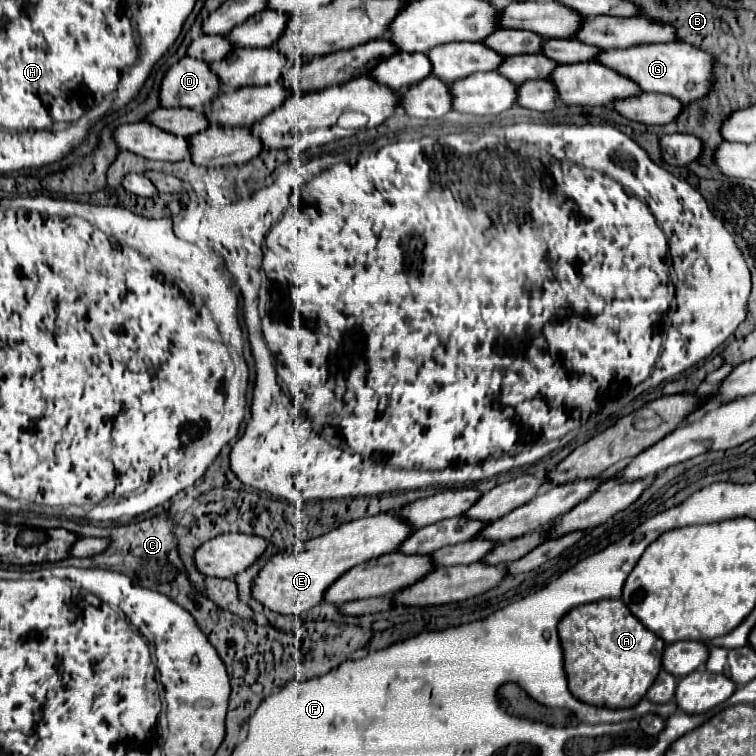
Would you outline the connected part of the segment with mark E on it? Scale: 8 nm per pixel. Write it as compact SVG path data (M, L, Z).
M383 512L369 518L359 518L339 528L327 532L321 538L313 538L309 542L297 544L285 552L275 554L259 572L255 580L255 598L263 602L269 610L281 614L301 614L323 600L327 588L349 572L353 566L363 564L367 560L397 552L397 544L411 536L413 526L407 520L393 512Z

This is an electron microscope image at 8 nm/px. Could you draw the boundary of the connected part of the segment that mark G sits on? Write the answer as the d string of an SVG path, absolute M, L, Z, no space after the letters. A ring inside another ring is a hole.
M687 42L643 44L643 46L635 46L635 48L627 48L627 50L607 50L607 52L601 52L597 62L631 78L645 92L669 94L669 96L681 100L683 104L701 100L701 96L707 96L709 88L713 86L715 58L709 56L709 52L705 52L697 46L691 46Z

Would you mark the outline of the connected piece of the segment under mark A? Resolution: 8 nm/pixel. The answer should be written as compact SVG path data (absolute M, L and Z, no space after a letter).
M599 600L573 608L559 622L559 638L565 654L565 672L569 680L569 690L575 698L585 704L605 706L605 708L629 708L645 698L653 680L661 672L661 656L665 642L643 628L643 624L625 608L621 600Z

